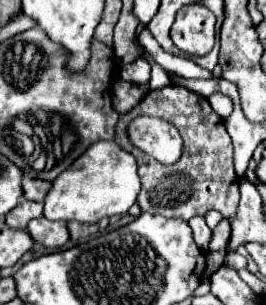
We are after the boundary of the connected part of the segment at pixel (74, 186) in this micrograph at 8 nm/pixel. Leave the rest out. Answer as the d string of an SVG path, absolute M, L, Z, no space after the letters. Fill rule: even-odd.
M114 141L92 143L68 169L54 181L44 199L43 216L47 219L76 220L80 223L98 223L102 217L124 215L134 205L140 193L140 179L136 173L136 159Z

